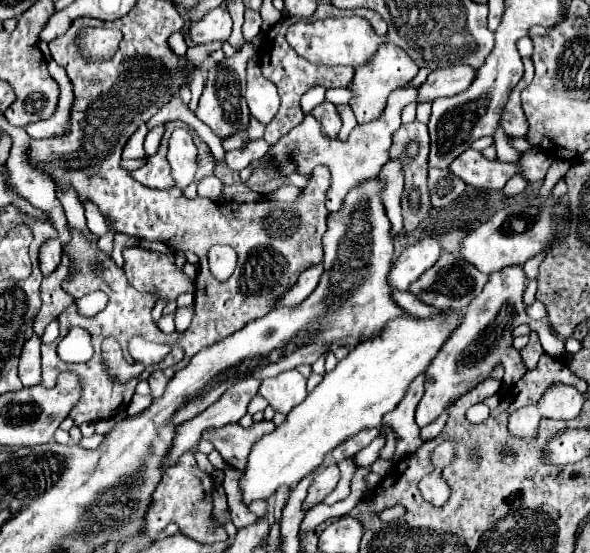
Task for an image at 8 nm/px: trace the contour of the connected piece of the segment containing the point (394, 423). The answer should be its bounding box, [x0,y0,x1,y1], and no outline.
[384,374,424,460]

